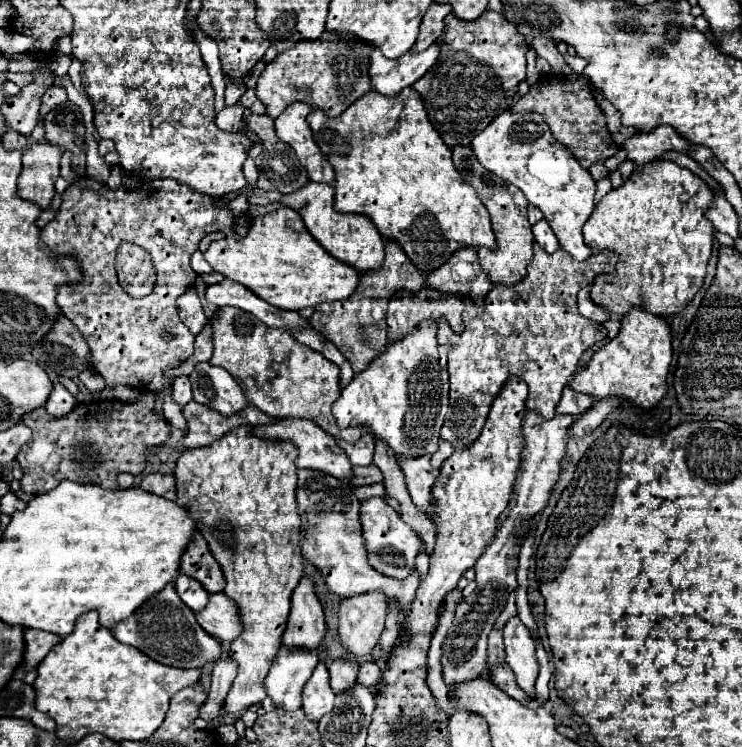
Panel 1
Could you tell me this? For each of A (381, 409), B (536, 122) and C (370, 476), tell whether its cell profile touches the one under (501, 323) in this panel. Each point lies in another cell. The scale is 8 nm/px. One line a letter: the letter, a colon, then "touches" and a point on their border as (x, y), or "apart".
A: touches (447, 372)
B: touches (573, 257)
C: apart

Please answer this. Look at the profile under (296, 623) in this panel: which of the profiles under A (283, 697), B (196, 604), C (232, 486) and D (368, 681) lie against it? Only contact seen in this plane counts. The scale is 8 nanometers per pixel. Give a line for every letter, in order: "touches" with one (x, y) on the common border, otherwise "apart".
A: touches (297, 649)
B: apart
C: touches (289, 610)
D: apart

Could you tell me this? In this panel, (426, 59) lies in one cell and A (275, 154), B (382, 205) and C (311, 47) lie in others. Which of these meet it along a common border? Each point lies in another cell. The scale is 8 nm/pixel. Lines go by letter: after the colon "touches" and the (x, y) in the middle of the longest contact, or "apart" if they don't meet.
A: apart
B: touches (383, 94)
C: touches (369, 68)

